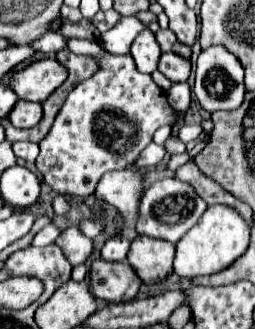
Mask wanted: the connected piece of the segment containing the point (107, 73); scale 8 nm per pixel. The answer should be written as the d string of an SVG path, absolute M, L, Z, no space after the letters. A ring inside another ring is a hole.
M67 39L67 47L75 53L97 55L101 71L67 95L49 135L39 143L41 153L35 165L53 191L89 197L105 173L131 167L151 143L153 133L161 125L173 125L177 111L169 107L165 93L153 87L151 75L137 71L131 55L105 53L97 41Z

